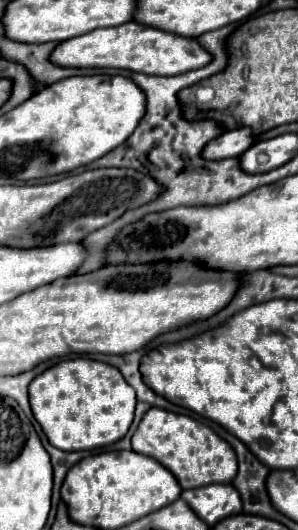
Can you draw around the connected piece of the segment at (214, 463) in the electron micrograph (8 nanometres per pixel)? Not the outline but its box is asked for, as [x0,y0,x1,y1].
[132,408,236,490]

